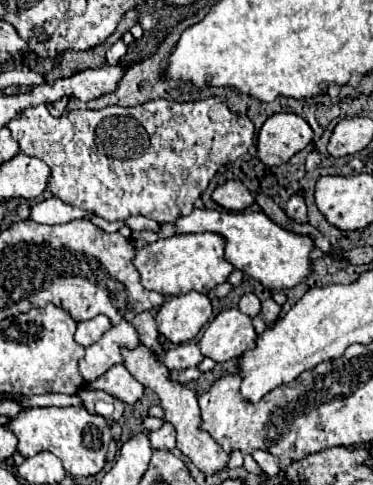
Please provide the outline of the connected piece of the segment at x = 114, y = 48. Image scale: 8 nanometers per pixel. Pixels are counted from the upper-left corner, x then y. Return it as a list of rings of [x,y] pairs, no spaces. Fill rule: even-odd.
[[[118,40],[118,42],[114,42],[114,44],[108,48],[106,60],[108,60],[110,66],[120,66],[120,60],[122,60],[124,54],[126,54],[126,46],[124,46],[122,40]]]

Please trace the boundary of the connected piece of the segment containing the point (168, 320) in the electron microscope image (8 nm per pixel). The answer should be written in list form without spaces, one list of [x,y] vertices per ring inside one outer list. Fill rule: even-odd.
[[[188,292],[168,298],[156,314],[156,324],[158,332],[170,342],[184,344],[198,336],[200,328],[208,322],[210,316],[212,306],[208,296],[200,292]]]

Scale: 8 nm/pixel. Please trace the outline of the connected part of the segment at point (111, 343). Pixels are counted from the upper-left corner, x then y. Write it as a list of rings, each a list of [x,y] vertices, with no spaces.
[[[122,320],[118,326],[112,326],[100,342],[92,344],[86,348],[86,356],[78,362],[78,370],[84,378],[86,384],[98,380],[100,376],[104,376],[108,372],[110,366],[114,364],[122,364],[124,358],[120,354],[120,348],[134,348],[138,346],[138,334],[134,330],[134,326],[126,320]]]

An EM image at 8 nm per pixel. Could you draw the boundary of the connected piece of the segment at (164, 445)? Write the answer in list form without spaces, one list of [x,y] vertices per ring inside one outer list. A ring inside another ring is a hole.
[[[166,422],[160,430],[150,432],[150,442],[154,450],[174,450],[176,448],[176,430]]]

